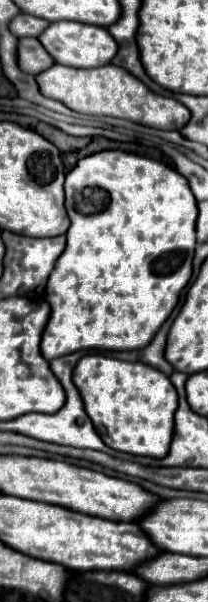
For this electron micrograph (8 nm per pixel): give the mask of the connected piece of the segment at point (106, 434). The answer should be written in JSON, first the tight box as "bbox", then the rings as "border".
{"bbox":[73,354,177,458],"border":[[[87,354],[73,368],[73,384],[83,398],[85,412],[97,434],[109,448],[153,458],[163,458],[169,452],[177,392],[163,372],[141,362],[123,362],[101,354]]]}

